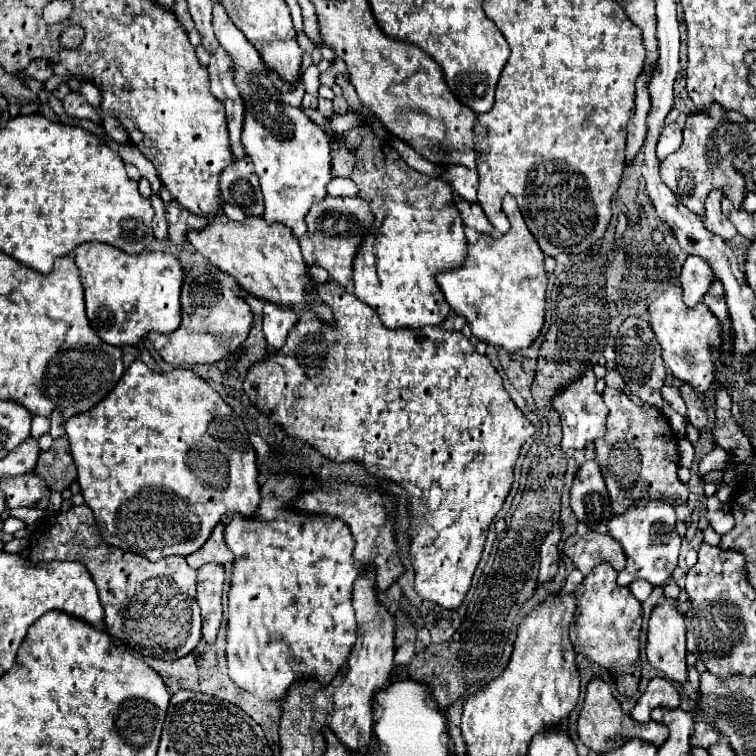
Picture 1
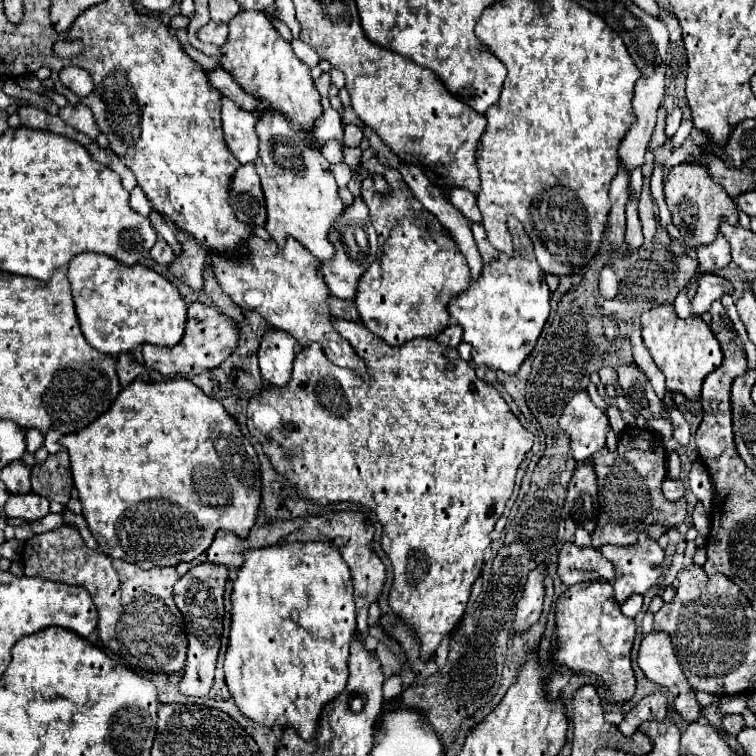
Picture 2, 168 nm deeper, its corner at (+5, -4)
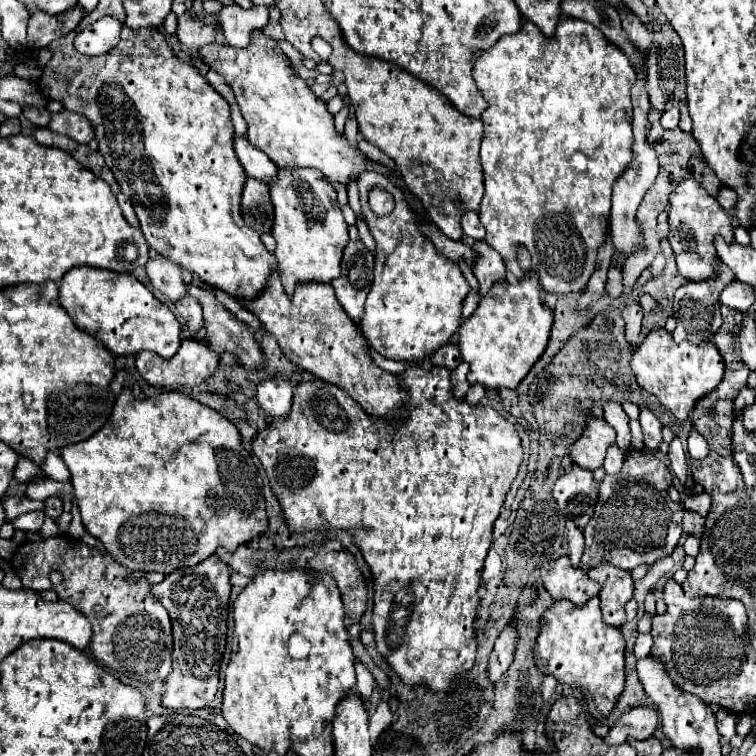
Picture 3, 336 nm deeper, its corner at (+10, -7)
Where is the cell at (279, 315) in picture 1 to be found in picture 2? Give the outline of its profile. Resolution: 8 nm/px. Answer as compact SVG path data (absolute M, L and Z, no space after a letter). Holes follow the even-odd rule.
M269 328L259 348L261 376L269 386L283 388L291 380L295 360L295 340L279 330Z

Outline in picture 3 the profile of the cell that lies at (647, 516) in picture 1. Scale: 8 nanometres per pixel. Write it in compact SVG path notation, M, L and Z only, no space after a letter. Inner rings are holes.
M612 563L596 565L588 571L588 577L600 583L600 607L604 621L612 627L622 627L626 621L624 605L634 595L634 579L630 571L616 569Z

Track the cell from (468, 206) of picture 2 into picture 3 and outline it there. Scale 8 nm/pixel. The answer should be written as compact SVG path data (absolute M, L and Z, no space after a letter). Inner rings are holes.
M466 211L462 215L462 229L464 229L464 235L468 235L468 237L472 237L476 241L484 239L484 227L480 225L476 211Z

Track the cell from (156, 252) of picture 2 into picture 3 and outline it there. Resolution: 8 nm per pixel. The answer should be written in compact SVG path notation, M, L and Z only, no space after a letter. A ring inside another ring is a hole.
M154 255L146 263L146 273L148 273L152 285L156 289L160 289L164 295L168 295L168 299L178 301L180 297L186 295L188 287L182 277L182 267L178 267L174 261L170 261L162 255Z

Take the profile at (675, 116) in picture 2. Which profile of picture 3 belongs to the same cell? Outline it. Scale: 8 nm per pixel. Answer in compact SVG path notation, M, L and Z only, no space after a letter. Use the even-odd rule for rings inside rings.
M676 107L664 111L664 115L662 115L662 119L660 119L660 123L662 123L664 129L674 129L674 127L678 127L678 121L680 121L680 113L678 113Z

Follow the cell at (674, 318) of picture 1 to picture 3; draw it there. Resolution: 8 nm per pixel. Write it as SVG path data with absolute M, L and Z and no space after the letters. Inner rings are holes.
M658 327L652 329L634 351L632 371L640 387L654 393L676 419L684 421L692 413L696 399L710 393L720 383L724 375L724 359L712 341L704 341L702 345L696 345L688 339L676 343L664 327Z

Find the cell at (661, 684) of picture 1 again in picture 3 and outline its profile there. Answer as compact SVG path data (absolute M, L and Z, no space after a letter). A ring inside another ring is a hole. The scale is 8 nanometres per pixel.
M634 707L626 711L608 731L604 741L608 745L622 745L626 737L646 739L658 727L658 711L654 707Z

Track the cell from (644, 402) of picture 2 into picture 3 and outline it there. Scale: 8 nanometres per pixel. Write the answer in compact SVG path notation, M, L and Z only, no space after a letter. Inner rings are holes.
M640 407L640 425L642 425L642 431L644 431L644 445L650 447L652 451L658 451L658 445L662 441L660 419L648 407Z

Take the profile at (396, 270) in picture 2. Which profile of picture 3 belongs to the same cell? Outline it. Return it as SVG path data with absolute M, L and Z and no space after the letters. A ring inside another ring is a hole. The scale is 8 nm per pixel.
M364 171L358 179L358 187L360 187L360 205L362 205L362 213L366 219L366 225L388 225L386 231L380 233L380 237L390 237L390 251L386 251L386 245L376 245L376 267L374 267L374 281L372 281L372 289L368 293L366 305L364 305L364 317L360 323L360 329L366 337L366 341L386 359L394 359L394 361L424 361L430 359L432 353L442 347L452 333L458 329L462 317L460 317L460 309L462 309L462 301L470 291L468 281L464 279L460 267L446 259L444 255L440 255L434 249L434 243L430 243L430 239L426 239L426 235L420 233L418 227L418 217L416 213L410 209L410 205L404 199L404 193L382 173L376 171ZM372 187L382 187L388 193L394 195L396 207L390 215L386 217L378 217L376 213L370 211L368 207L368 191Z

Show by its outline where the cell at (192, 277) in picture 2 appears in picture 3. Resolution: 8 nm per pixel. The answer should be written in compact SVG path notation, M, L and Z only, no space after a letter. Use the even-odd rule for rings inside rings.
M186 295L182 297L180 301L176 301L174 305L170 305L170 309L188 323L188 329L184 331L184 337L192 337L196 335L194 331L204 323L202 319L202 305L192 297L192 295Z

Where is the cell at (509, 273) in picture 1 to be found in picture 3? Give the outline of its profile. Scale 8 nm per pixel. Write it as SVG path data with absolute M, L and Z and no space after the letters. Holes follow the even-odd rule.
M528 271L518 283L494 283L492 289L480 299L476 311L458 329L460 353L470 365L468 381L494 389L516 389L516 385L544 353L552 319L552 309L542 299L542 287L534 271Z

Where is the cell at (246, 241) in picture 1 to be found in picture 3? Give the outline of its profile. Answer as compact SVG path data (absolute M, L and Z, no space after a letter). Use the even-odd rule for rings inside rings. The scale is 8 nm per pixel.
M272 271L262 293L254 299L238 299L238 303L260 319L264 329L276 337L280 349L292 363L300 365L318 379L338 387L342 385L346 393L368 413L376 417L392 415L394 423L400 423L398 407L404 403L406 393L398 387L398 379L392 373L382 371L372 363L366 351L368 343L364 335L334 299L330 283L298 283L294 295L290 297L280 283L278 271Z

